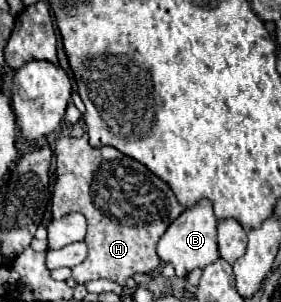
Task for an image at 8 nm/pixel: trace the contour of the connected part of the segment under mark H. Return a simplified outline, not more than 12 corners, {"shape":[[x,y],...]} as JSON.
{"shape":[[87,135],[55,143],[53,217],[83,213],[77,283],[161,265],[185,211],[171,187]]}

